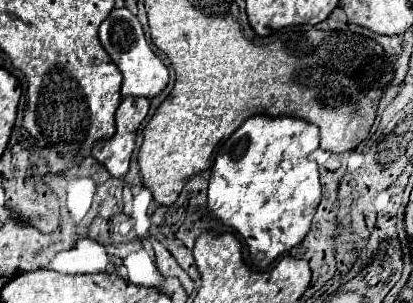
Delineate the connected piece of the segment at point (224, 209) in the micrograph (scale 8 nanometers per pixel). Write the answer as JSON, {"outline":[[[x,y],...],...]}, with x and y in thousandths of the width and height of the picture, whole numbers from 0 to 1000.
{"outline":[[[615,380],[523,505],[508,558],[504,696],[586,776],[610,855],[639,835],[639,855],[620,861],[630,881],[654,875],[683,828],[722,809],[751,756],[775,670],[775,571],[755,512],[765,492],[765,413],[712,386]]]}

